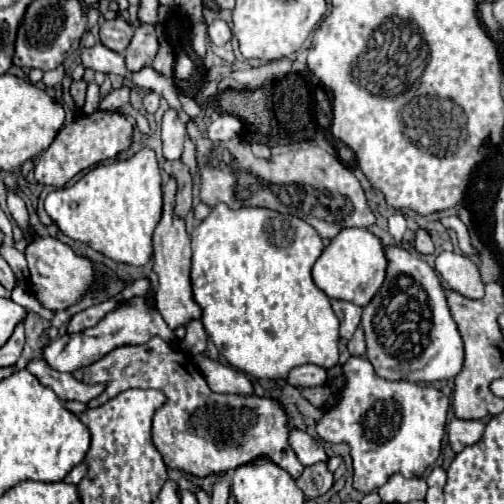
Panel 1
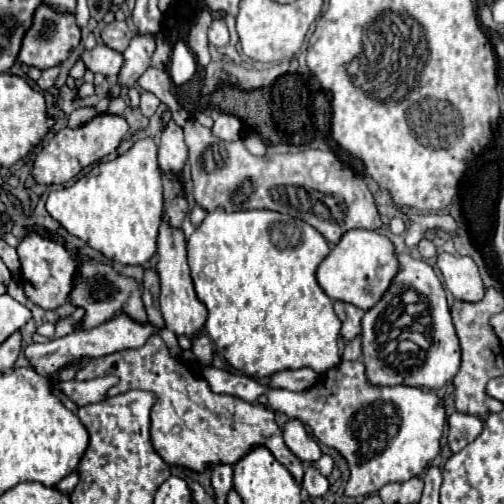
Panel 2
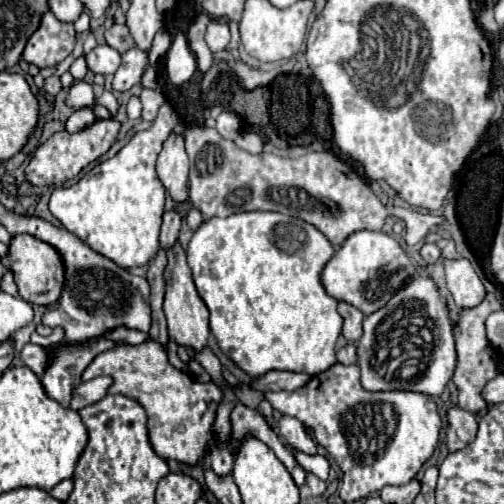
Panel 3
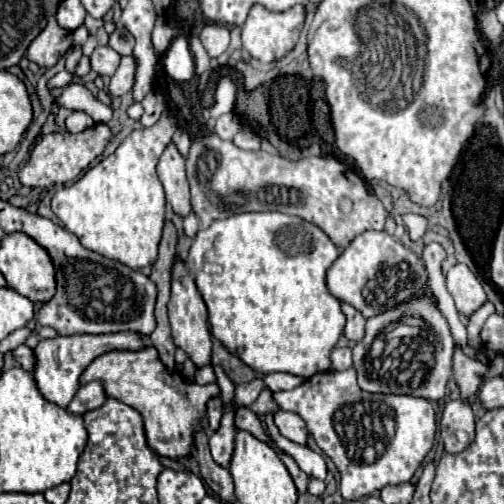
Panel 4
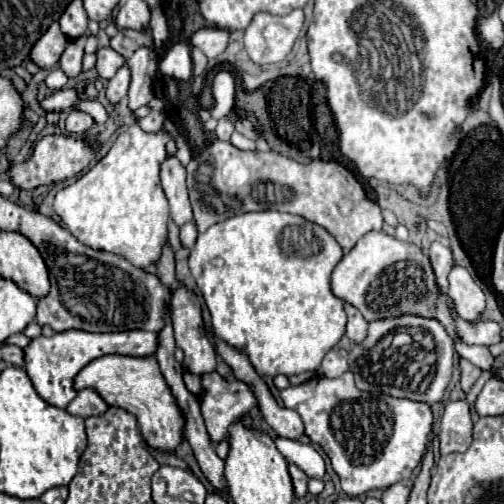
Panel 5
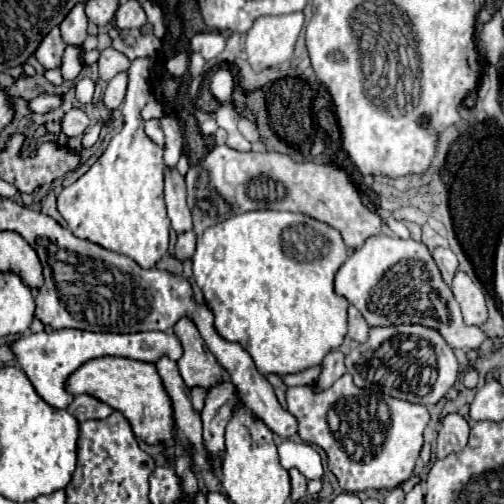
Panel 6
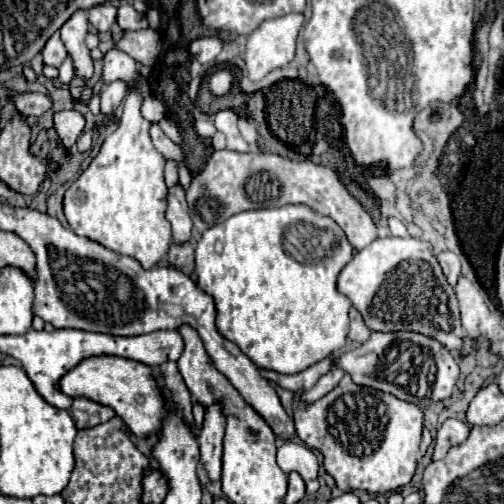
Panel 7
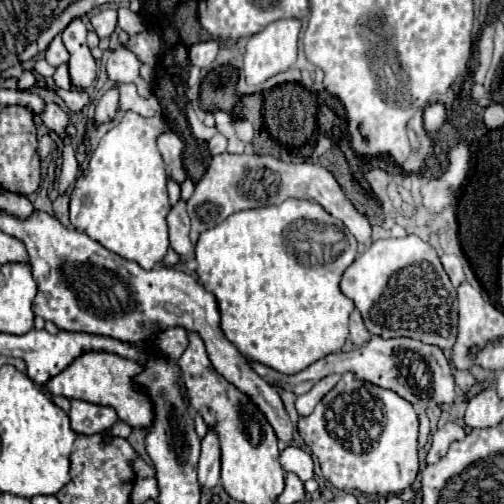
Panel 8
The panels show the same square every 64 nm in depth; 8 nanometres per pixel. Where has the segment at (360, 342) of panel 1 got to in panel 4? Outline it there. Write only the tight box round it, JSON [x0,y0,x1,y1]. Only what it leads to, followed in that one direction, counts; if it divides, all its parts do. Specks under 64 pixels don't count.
[332,348,352,370]

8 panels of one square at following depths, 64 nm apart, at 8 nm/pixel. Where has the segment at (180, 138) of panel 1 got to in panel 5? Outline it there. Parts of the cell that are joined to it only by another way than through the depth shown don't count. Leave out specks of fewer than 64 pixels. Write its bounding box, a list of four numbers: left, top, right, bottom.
[160,156,192,226]

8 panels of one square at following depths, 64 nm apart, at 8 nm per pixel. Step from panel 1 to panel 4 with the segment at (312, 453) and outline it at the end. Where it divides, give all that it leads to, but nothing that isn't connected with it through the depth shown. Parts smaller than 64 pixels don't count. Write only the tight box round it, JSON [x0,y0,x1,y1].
[274,410,308,446]

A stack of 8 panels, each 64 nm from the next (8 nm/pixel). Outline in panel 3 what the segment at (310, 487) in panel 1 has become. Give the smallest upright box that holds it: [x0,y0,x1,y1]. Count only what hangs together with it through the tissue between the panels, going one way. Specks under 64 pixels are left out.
[306,474,326,496]

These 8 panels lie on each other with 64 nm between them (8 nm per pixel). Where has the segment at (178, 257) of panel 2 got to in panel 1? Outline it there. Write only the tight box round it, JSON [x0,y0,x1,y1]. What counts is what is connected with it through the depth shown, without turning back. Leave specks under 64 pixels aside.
[152,176,200,330]

